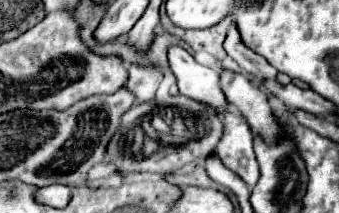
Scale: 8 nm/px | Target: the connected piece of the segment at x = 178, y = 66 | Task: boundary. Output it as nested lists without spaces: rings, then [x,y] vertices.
[[[172,45],[168,49],[170,69],[178,79],[178,89],[182,95],[196,101],[212,105],[216,111],[224,111],[226,97],[220,89],[220,73],[200,65],[186,49]]]

